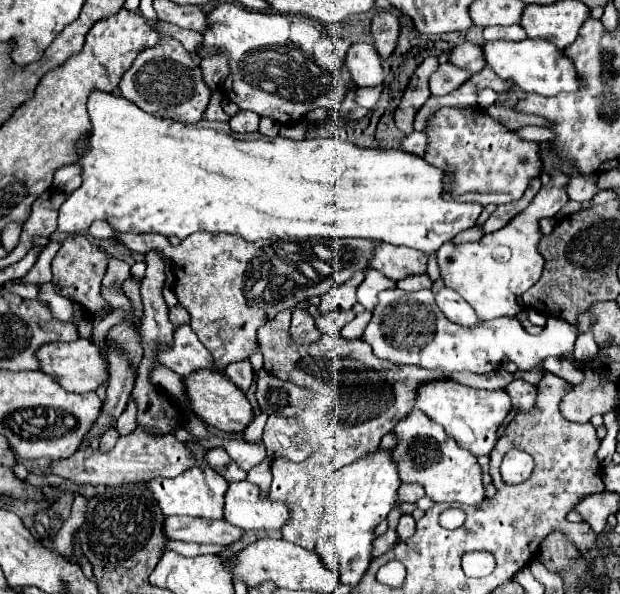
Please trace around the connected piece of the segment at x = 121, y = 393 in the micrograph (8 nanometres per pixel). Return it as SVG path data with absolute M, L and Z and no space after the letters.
M106 343L106 351L108 351L110 381L108 381L108 389L106 389L104 409L100 411L96 423L92 425L92 431L88 431L88 437L84 437L84 443L80 445L80 449L90 447L90 439L100 437L108 429L108 425L122 415L122 411L128 403L128 397L132 393L132 387L134 387L134 373L130 369L128 361L122 355L118 355L108 343Z

